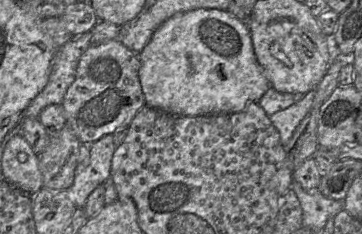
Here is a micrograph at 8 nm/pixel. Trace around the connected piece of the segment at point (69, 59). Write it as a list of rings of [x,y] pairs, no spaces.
[[[91,33],[73,36],[56,50],[50,63],[48,81],[44,89],[24,110],[23,117],[39,117],[41,111],[53,104],[61,104],[75,80],[82,54],[91,46]]]

